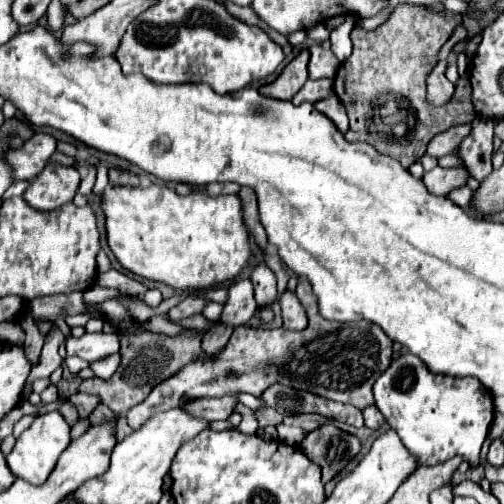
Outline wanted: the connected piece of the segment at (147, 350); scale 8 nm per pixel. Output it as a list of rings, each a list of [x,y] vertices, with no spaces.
[[[188,328],[186,332],[182,330],[176,336],[156,334],[156,332],[148,332],[148,330],[118,332],[120,356],[122,356],[118,370],[114,372],[114,376],[110,380],[102,380],[102,378],[82,380],[82,384],[78,386],[78,392],[94,394],[112,412],[126,414],[134,404],[140,404],[156,384],[160,384],[162,380],[166,380],[174,372],[178,372],[178,368],[182,368],[182,364],[208,358],[202,354],[202,348],[200,348],[200,340],[202,340],[204,332],[206,330],[194,330],[194,328]]]

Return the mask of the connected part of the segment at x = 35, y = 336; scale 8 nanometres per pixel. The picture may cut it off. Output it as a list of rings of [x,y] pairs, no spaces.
[[[22,314],[18,322],[20,322],[22,330],[26,332],[24,352],[26,352],[28,360],[30,360],[32,364],[36,364],[36,360],[38,360],[38,356],[40,356],[40,350],[42,350],[42,344],[44,344],[44,334],[38,330],[38,326],[36,326],[34,320],[30,318],[30,314]]]

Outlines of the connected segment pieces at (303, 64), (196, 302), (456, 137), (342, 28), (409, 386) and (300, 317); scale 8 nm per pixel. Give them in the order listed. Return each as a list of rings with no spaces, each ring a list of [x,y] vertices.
[[[302,50],[282,72],[280,76],[258,88],[258,92],[262,96],[268,96],[268,98],[276,98],[276,100],[290,100],[300,88],[302,84],[308,80],[308,50]]]
[[[188,296],[188,298],[182,300],[178,306],[174,306],[174,308],[168,310],[168,318],[170,318],[170,320],[178,320],[178,318],[192,316],[192,314],[200,314],[204,306],[206,306],[206,300],[202,300],[202,298],[190,298],[190,296]]]
[[[454,126],[438,136],[434,136],[428,144],[426,154],[434,156],[434,158],[442,158],[446,154],[452,154],[454,148],[458,148],[458,144],[462,142],[462,138],[466,138],[466,132],[470,132],[470,126]]]
[[[352,14],[345,16],[344,24],[340,24],[338,28],[334,28],[330,32],[330,42],[332,42],[332,52],[336,54],[338,60],[346,60],[346,56],[352,53],[352,41],[350,38],[350,30],[354,28],[355,20]]]
[[[402,354],[392,360],[386,372],[376,380],[374,404],[394,428],[402,444],[418,456],[418,464],[440,464],[448,458],[462,456],[470,470],[480,464],[480,448],[488,436],[494,402],[490,392],[478,384],[478,380],[466,376],[444,376],[432,374],[428,366],[414,354]]]
[[[284,292],[280,296],[280,306],[282,306],[282,318],[284,318],[284,328],[288,330],[304,330],[308,326],[306,310],[292,292]]]

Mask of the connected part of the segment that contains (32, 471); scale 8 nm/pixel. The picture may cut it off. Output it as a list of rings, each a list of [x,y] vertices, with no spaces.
[[[48,412],[44,416],[38,416],[30,428],[26,428],[20,438],[16,440],[12,452],[6,456],[6,464],[10,472],[30,484],[44,484],[50,472],[54,470],[60,454],[70,444],[70,426],[62,420],[60,412]]]

